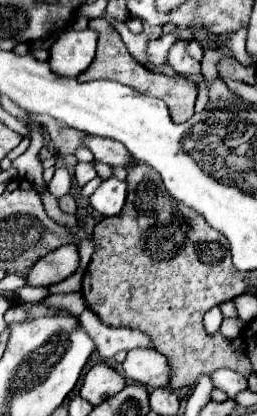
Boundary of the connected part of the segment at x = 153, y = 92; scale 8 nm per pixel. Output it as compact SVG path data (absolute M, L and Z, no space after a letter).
M105 18L89 20L89 28L99 34L97 54L95 54L93 64L77 80L81 80L81 82L89 82L89 80L115 80L115 82L121 82L125 86L131 86L131 88L139 90L141 94L149 94L153 98L161 98L167 104L171 118L179 118L179 124L187 122L195 114L195 100L197 100L197 84L195 82L183 78L183 76L181 78L167 78L163 74L149 72L143 64L139 64L129 54L129 50L123 44L119 32L115 30L115 26L109 20L105 20Z

